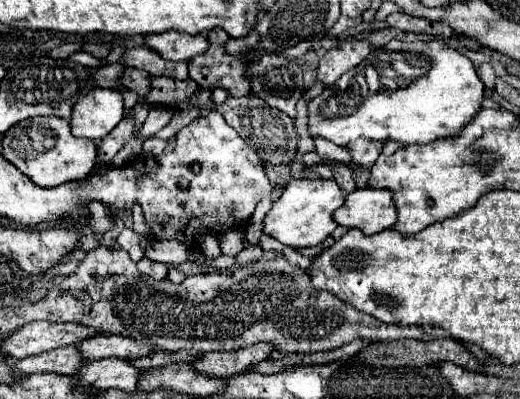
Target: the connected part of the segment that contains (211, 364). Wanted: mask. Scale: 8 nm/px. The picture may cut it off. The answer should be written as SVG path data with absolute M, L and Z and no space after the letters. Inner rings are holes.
M254 344L248 348L232 350L232 352L206 352L202 358L192 362L192 366L208 376L220 376L230 378L234 374L250 372L252 364L258 364L262 360L268 360L274 352L274 346L270 344Z

